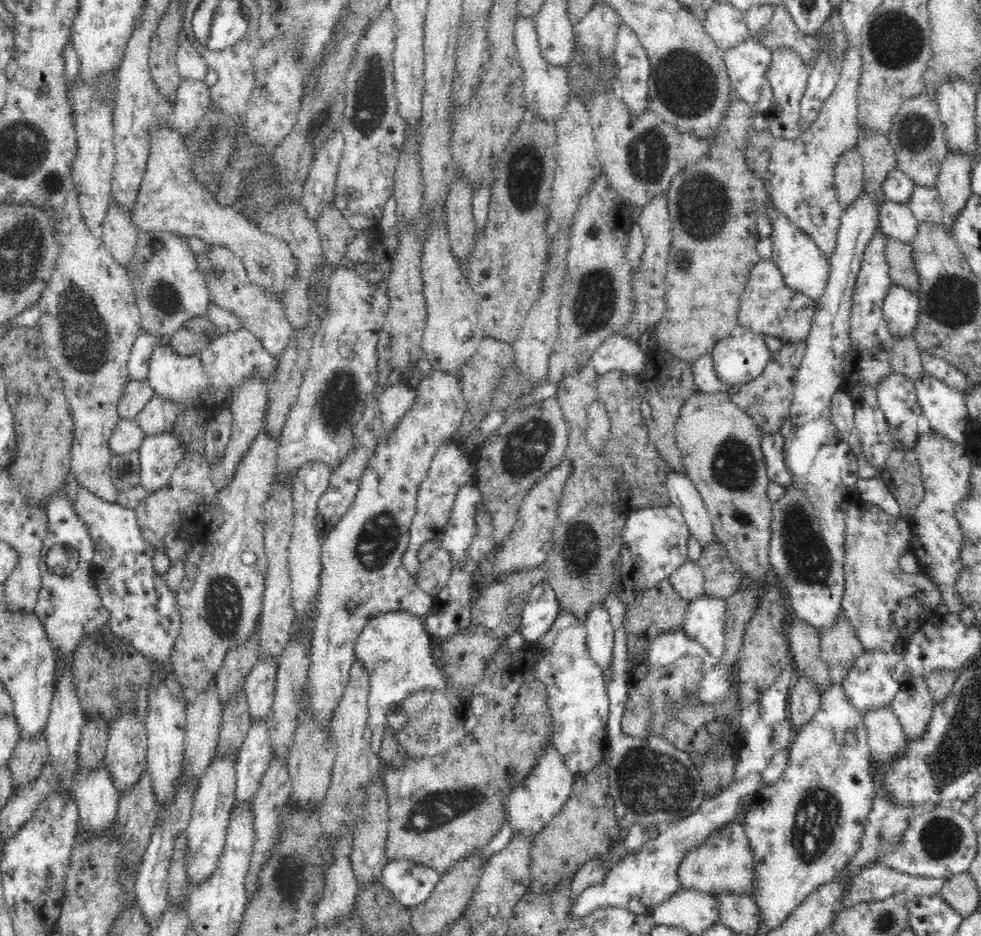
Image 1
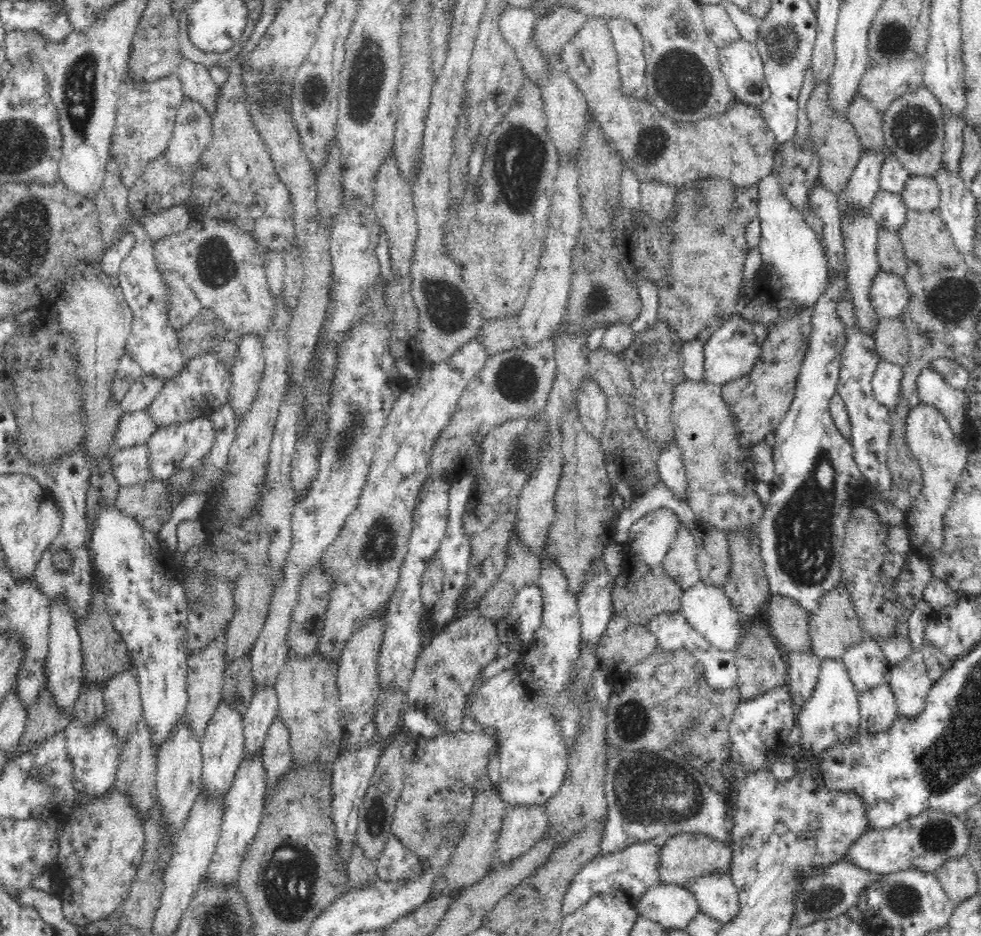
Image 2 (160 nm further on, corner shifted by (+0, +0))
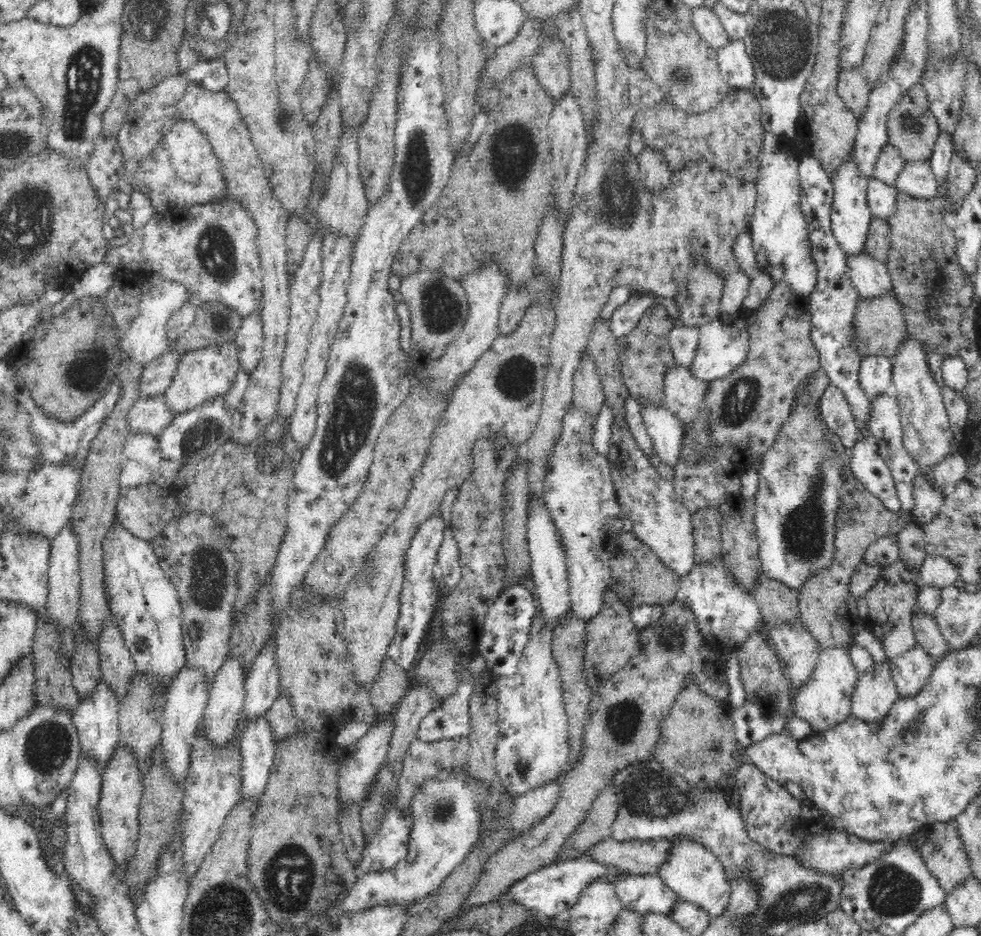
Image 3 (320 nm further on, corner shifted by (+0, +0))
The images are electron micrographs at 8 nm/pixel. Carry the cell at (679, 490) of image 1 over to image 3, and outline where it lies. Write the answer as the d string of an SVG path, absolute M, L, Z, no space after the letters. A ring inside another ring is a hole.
M641 405L640 414L660 462L675 467L681 451L684 425L664 405Z

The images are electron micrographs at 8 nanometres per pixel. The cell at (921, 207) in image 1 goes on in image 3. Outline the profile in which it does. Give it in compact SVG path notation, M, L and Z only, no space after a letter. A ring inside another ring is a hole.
M931 160L905 161L895 187L912 197L932 200L938 192L938 181Z

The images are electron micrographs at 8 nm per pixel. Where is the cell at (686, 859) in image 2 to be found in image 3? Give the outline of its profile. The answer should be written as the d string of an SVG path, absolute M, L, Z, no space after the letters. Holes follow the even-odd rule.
M610 836L599 840L582 857L586 856L622 873L656 875L660 866L668 860L670 850L670 839L632 839L618 842Z

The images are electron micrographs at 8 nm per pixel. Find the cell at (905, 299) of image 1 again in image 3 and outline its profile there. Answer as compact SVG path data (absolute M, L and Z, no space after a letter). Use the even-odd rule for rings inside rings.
M864 252L846 255L846 263L848 263L848 277L859 292L859 297L870 300L886 296L889 292L894 294L894 283L884 263Z

